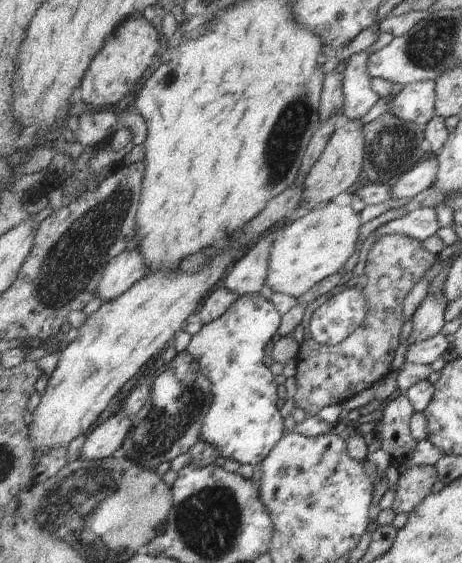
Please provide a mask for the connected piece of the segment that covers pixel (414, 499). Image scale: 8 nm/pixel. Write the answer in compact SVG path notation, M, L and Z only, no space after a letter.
M415 465L399 475L395 499L390 508L395 515L411 513L421 501L425 501L439 476L434 466Z

